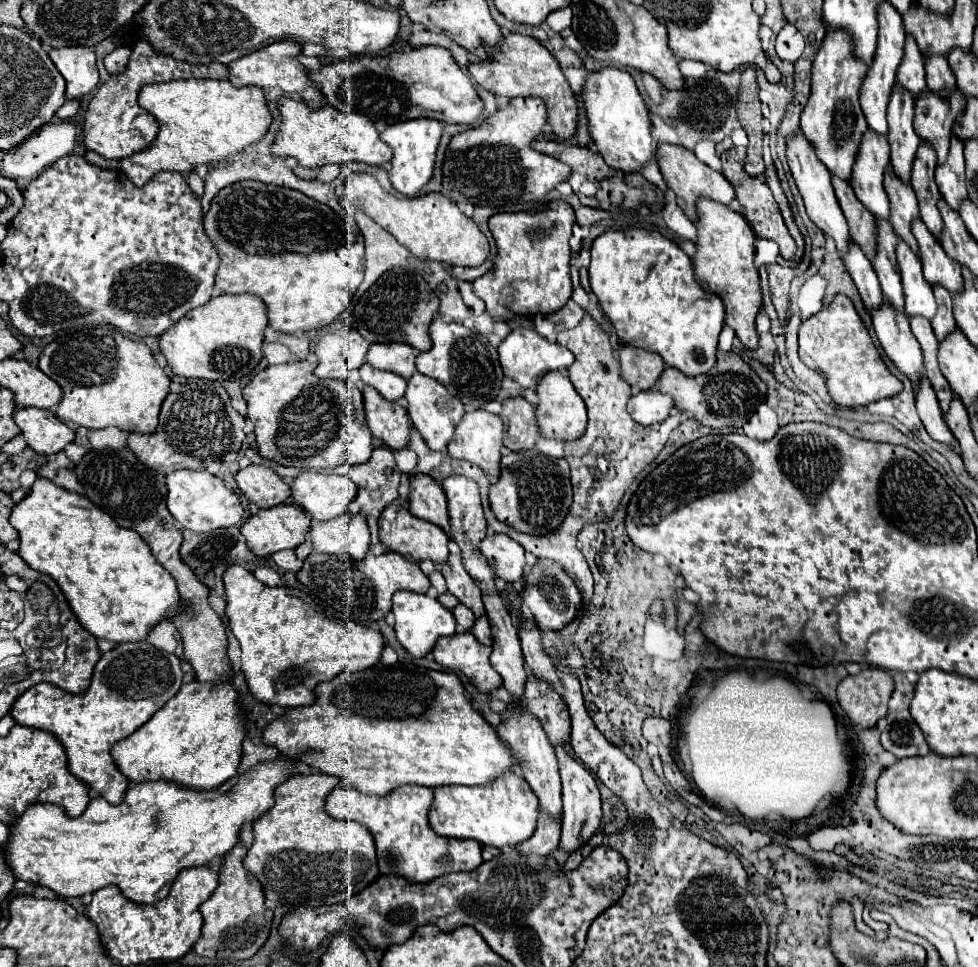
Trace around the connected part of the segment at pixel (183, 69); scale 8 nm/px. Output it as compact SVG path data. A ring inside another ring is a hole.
M150 41L134 43L126 71L122 75L110 77L100 87L102 99L92 99L86 109L84 145L90 151L96 151L98 155L102 155L106 159L116 159L116 161L130 157L136 151L148 149L154 143L160 127L158 127L158 121L150 113L146 113L146 109L142 109L138 105L140 89L150 83L166 83L172 79L186 79L188 75L210 77L210 67L208 65L190 67L184 61L176 61L172 55L164 55L164 53L156 51ZM196 71L200 71L200 73L196 73Z

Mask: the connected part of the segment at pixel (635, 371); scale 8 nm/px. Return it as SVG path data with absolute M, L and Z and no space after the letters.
M620 347L620 371L622 371L622 379L632 385L638 387L640 391L648 391L656 385L662 369L664 369L664 361L660 359L658 353L646 351L646 349L634 349L634 347Z

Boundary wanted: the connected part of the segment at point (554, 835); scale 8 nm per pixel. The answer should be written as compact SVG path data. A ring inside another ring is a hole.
M540 815L534 835L526 843L522 843L518 847L518 851L534 853L534 855L550 855L552 851L558 849L558 839L560 839L558 823L550 823L550 819L546 819L546 815Z

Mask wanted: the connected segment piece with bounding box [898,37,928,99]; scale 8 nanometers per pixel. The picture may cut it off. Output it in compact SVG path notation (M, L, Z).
M908 37L906 41L906 59L902 61L902 67L898 69L898 83L906 91L912 93L914 99L920 97L922 91L926 91L926 71L924 71L924 57L918 51L914 39Z

